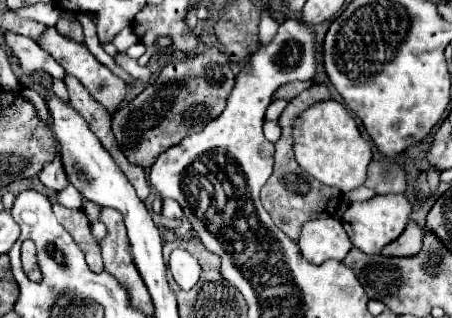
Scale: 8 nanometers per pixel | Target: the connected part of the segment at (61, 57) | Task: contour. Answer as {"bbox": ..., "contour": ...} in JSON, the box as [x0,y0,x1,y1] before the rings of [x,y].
{"bbox":[37,27,127,115],"contour":[[[47,27],[45,33],[37,39],[37,45],[39,45],[41,49],[45,49],[47,53],[51,53],[53,59],[55,59],[67,73],[75,75],[75,77],[83,83],[83,87],[91,93],[91,97],[93,97],[95,101],[99,101],[99,103],[109,111],[109,115],[113,115],[113,113],[119,109],[119,105],[121,105],[123,99],[125,99],[125,91],[127,91],[125,81],[123,81],[121,77],[113,75],[105,65],[101,65],[101,63],[87,51],[85,45],[79,45],[79,43],[73,43],[73,41],[61,37],[55,27]]]}

